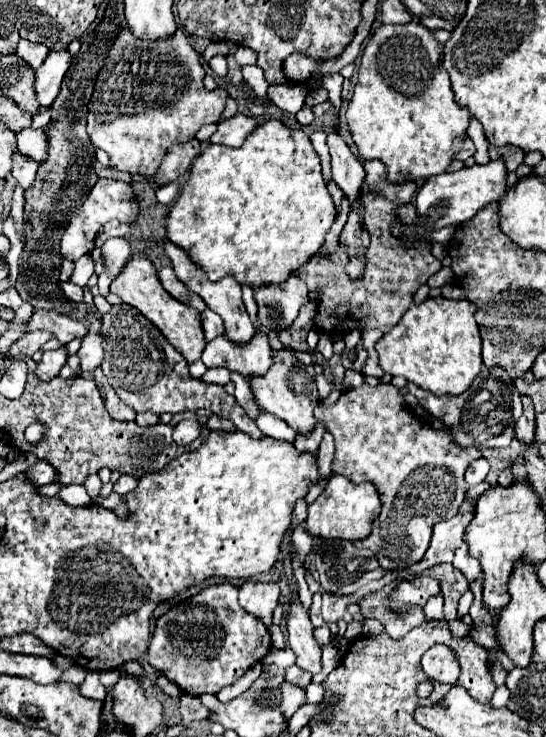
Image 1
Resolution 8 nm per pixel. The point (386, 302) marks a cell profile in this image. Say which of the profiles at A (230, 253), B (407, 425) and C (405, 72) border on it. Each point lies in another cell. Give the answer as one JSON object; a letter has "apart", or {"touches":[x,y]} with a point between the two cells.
{"A":{"touches":[305,263]},"B":"apart","C":{"touches":[387,173]}}

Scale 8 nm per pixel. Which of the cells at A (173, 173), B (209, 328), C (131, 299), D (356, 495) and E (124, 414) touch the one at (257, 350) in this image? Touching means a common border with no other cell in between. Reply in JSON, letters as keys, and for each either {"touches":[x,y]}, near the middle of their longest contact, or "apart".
{"A":"apart","B":{"touches":[215,338]},"C":{"touches":[203,350]},"D":"apart","E":"apart"}

